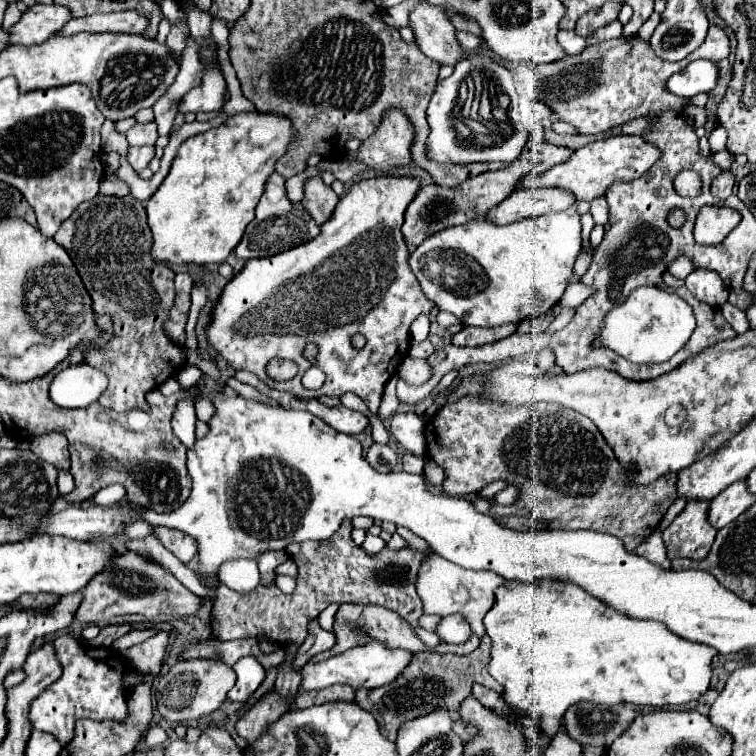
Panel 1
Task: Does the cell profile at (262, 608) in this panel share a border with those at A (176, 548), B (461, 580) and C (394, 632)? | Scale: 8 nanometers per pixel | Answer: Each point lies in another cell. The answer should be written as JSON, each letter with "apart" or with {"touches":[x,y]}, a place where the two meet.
{"A":{"touches":[167,549]},"B":{"touches":[415,585]},"C":{"touches":[396,613]}}

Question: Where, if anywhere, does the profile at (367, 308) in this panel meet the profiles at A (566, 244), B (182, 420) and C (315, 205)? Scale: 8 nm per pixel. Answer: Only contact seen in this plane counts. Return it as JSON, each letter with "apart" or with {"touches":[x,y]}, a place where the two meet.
{"A":{"touches":[418,281]},"B":"apart","C":{"touches":[332,212]}}

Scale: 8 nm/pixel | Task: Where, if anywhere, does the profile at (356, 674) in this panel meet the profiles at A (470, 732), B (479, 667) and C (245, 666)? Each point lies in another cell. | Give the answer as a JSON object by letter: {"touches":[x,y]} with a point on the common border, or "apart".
{"A":"apart","B":{"touches":[381,685]},"C":"apart"}

